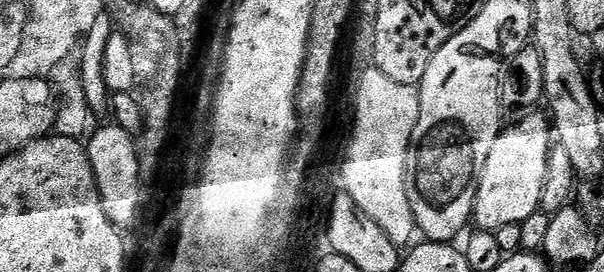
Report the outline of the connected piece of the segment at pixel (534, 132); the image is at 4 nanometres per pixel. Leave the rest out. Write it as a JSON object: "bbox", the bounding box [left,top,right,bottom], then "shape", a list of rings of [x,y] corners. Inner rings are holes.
{"bbox":[474,116,550,231],"shape":[[[525,116],[521,125],[505,128],[498,139],[494,139],[490,155],[486,155],[486,163],[481,167],[476,183],[474,210],[475,224],[480,224],[477,226],[481,230],[501,231],[507,225],[518,227],[539,210],[550,156],[550,125],[543,116],[536,116]]]}

